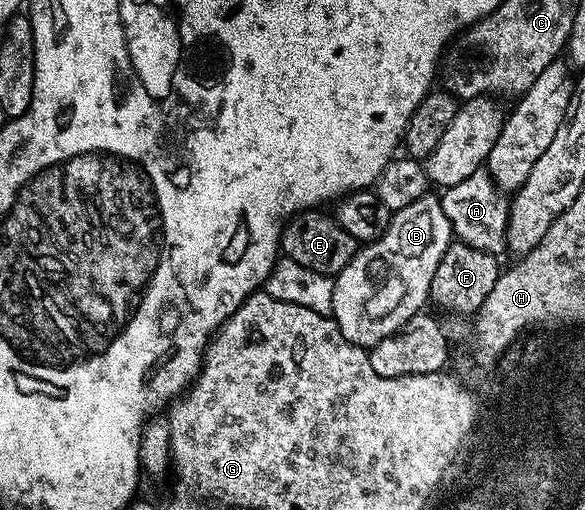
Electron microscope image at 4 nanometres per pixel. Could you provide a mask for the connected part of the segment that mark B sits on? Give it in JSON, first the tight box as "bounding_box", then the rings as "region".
{"bounding_box":[332,192,452,348],"region":[[[427,192],[412,200],[412,204],[393,211],[385,232],[375,242],[365,243],[359,248],[352,260],[334,278],[332,317],[338,323],[340,332],[344,332],[352,344],[363,348],[380,344],[380,340],[395,334],[405,322],[419,317],[423,313],[422,305],[431,301],[432,276],[436,276],[436,268],[440,268],[440,260],[452,241],[448,216],[444,216],[441,201],[435,195],[433,198],[432,194]]]}

